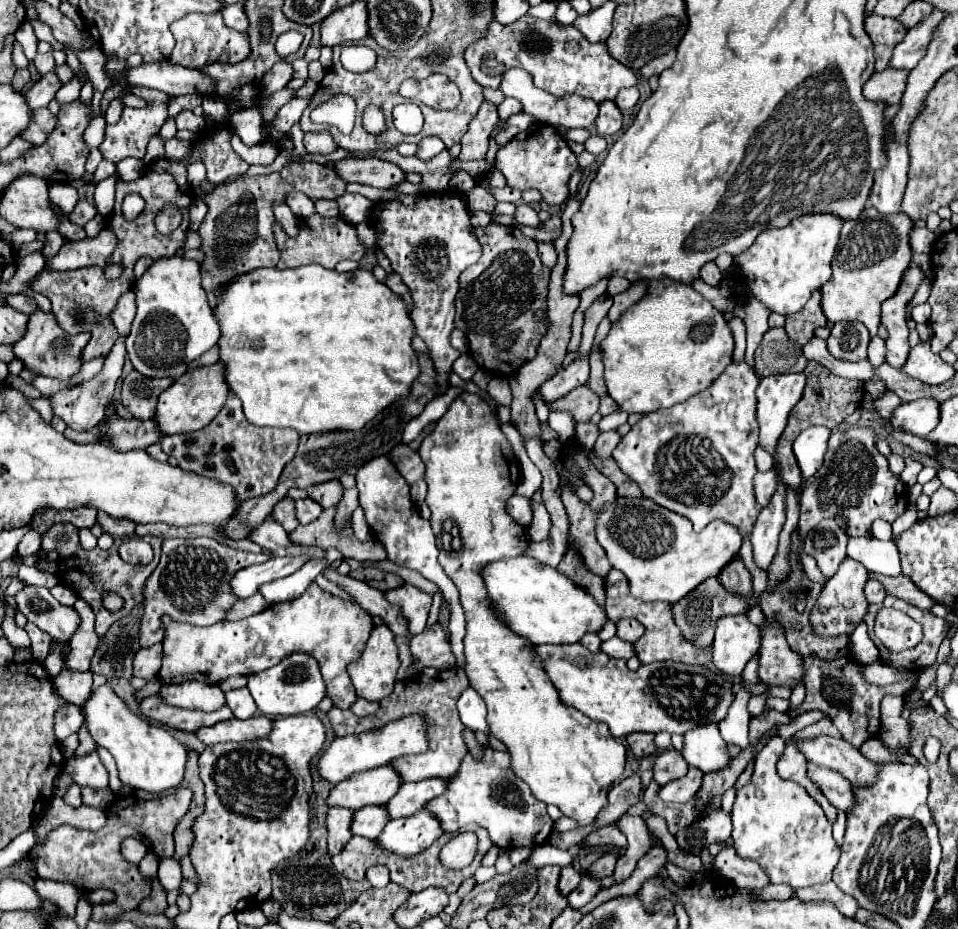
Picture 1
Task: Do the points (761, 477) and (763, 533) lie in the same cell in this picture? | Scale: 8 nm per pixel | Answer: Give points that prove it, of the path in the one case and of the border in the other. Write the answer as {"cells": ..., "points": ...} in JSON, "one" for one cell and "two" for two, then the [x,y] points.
{"cells":"two","points":[[761,509],[765,508],[770,503],[772,496],[774,496],[775,491],[778,489],[779,482],[777,479],[777,475]]}

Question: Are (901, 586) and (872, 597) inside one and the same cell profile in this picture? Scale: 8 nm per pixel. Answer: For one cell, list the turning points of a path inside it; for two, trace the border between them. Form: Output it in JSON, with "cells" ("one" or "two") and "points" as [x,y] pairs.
{"cells":"two","points":[[874,577],[882,583],[882,586],[884,586],[884,588],[886,589],[887,595]]}

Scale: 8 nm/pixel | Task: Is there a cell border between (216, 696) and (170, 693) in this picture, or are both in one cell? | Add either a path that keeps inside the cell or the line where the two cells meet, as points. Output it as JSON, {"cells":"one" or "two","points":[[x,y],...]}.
{"cells":"one","points":[[191,694]]}

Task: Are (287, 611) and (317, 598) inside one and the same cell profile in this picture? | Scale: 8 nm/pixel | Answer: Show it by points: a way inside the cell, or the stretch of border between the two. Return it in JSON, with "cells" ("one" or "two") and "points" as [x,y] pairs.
{"cells":"one","points":[[304,611]]}

